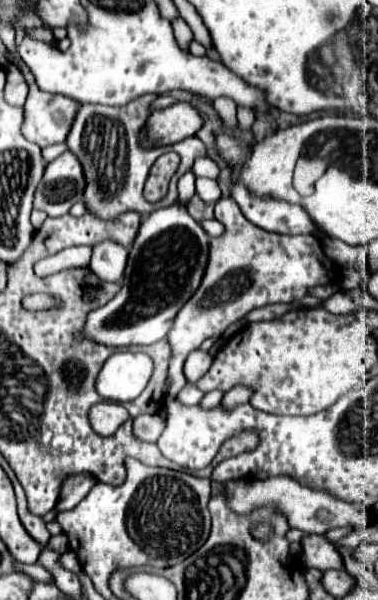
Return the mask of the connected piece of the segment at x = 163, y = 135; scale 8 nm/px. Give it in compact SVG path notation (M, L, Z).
M177 102L169 108L155 110L145 126L145 134L141 136L141 144L145 148L167 146L181 142L183 138L195 136L203 126L201 112L189 102Z

